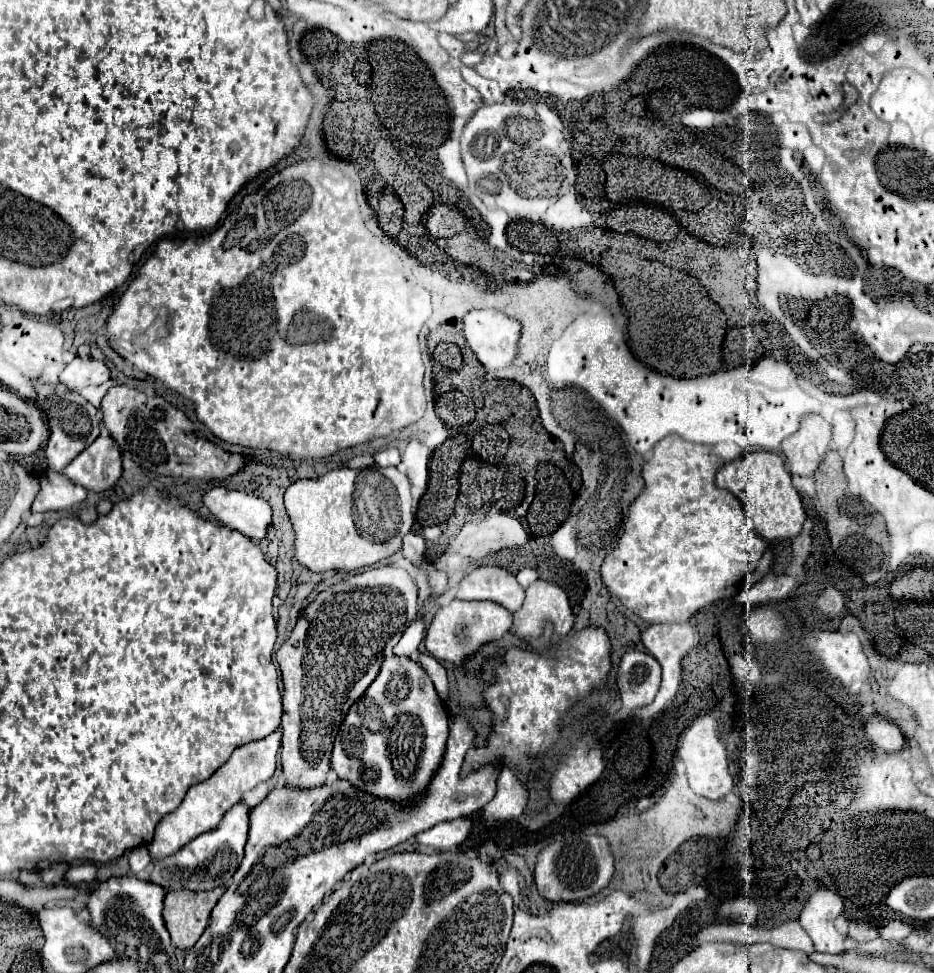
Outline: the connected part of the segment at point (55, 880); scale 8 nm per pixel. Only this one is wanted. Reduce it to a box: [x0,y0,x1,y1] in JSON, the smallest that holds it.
[41,864,67,884]

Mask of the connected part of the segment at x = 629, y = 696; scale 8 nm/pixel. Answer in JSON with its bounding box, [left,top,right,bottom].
[617,652,661,720]

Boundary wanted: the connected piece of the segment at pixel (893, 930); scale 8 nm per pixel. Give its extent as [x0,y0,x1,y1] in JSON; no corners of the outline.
[879,920,913,942]

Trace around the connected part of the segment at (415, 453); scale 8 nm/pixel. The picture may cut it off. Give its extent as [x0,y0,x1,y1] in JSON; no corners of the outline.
[403,440,433,500]

